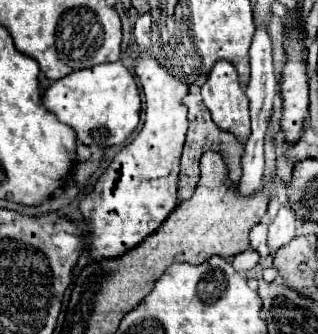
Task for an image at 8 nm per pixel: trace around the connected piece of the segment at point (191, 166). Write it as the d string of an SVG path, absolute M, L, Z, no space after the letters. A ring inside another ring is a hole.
M192 90L190 94L184 96L182 104L188 108L188 122L190 122L190 128L188 128L188 134L186 134L186 144L184 144L184 152L182 152L182 162L180 162L180 176L178 176L178 204L188 200L192 194L194 194L194 188L198 184L198 178L200 178L200 156L208 150L214 150L218 154L222 154L224 162L226 162L226 168L228 168L228 176L230 176L230 182L238 184L240 180L240 158L242 158L242 150L244 146L230 134L230 132L224 132L220 130L212 118L210 118L210 112L208 108L204 106L202 102L202 96L198 90Z

